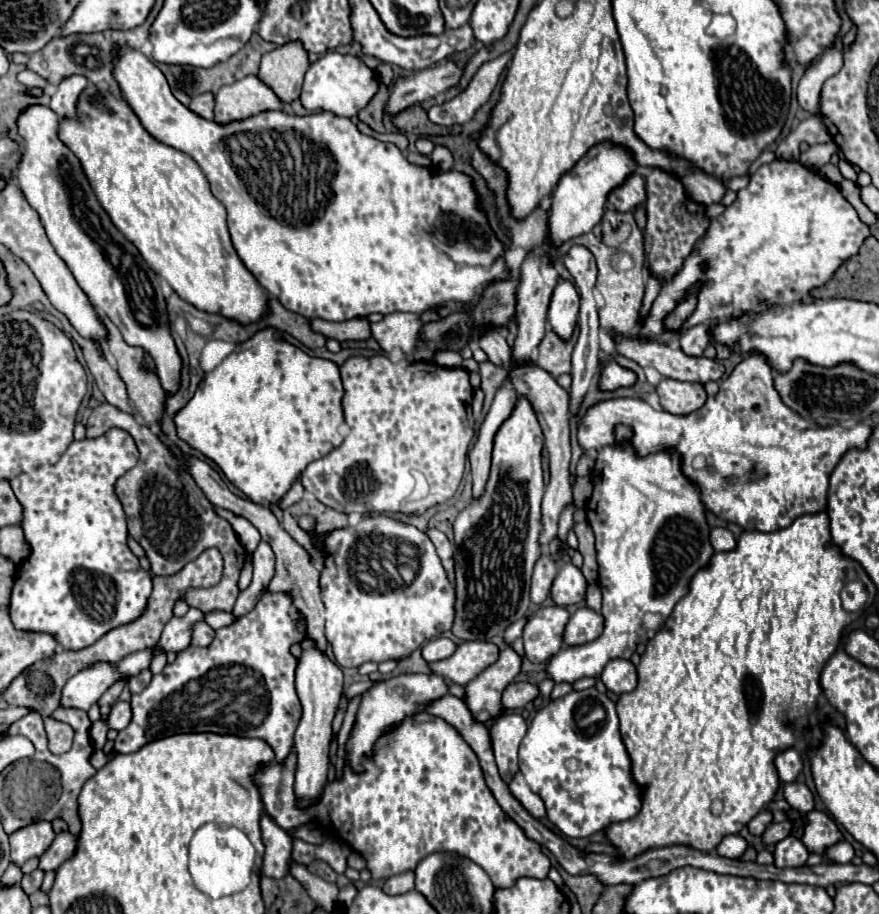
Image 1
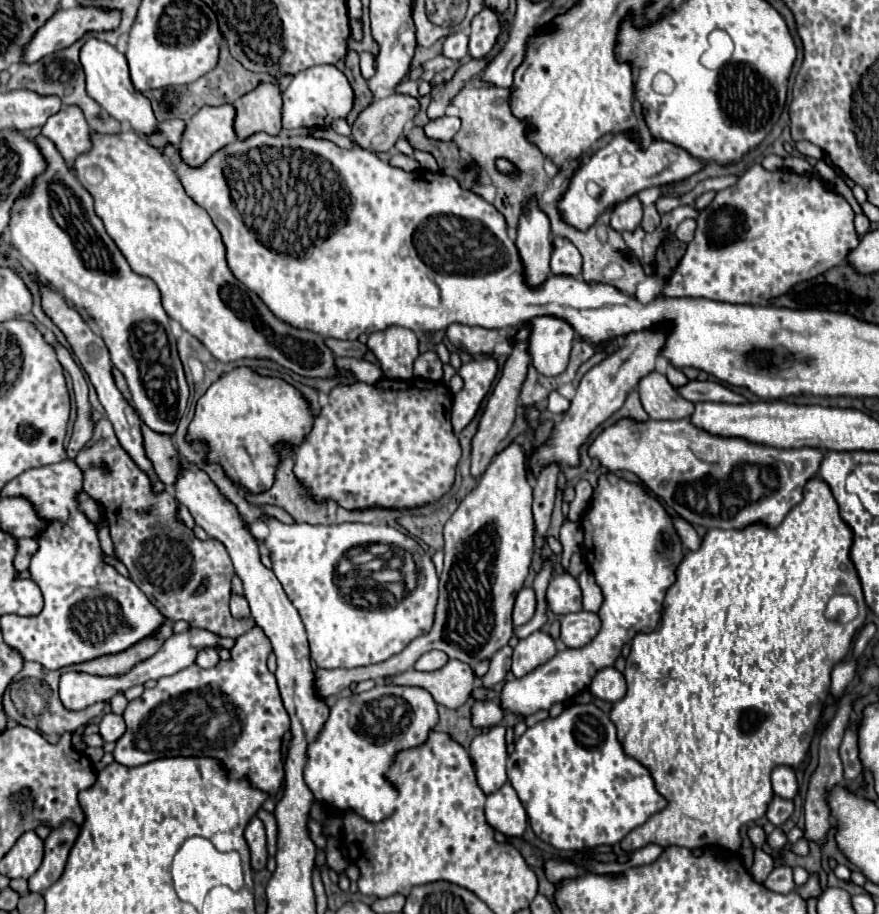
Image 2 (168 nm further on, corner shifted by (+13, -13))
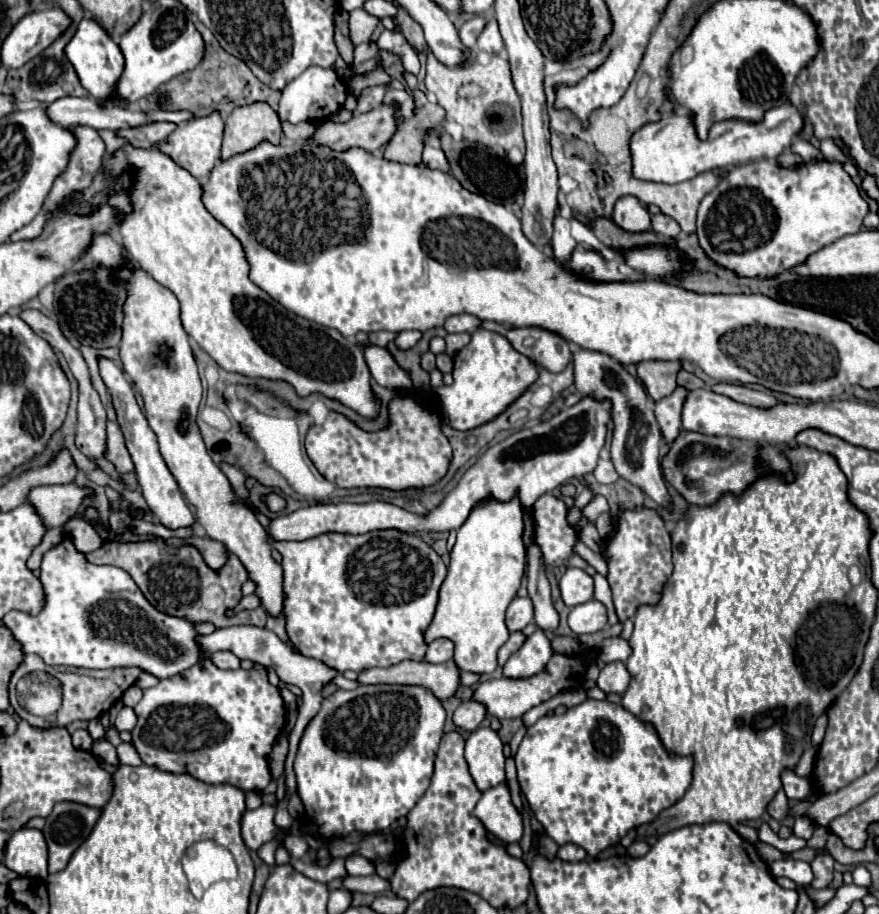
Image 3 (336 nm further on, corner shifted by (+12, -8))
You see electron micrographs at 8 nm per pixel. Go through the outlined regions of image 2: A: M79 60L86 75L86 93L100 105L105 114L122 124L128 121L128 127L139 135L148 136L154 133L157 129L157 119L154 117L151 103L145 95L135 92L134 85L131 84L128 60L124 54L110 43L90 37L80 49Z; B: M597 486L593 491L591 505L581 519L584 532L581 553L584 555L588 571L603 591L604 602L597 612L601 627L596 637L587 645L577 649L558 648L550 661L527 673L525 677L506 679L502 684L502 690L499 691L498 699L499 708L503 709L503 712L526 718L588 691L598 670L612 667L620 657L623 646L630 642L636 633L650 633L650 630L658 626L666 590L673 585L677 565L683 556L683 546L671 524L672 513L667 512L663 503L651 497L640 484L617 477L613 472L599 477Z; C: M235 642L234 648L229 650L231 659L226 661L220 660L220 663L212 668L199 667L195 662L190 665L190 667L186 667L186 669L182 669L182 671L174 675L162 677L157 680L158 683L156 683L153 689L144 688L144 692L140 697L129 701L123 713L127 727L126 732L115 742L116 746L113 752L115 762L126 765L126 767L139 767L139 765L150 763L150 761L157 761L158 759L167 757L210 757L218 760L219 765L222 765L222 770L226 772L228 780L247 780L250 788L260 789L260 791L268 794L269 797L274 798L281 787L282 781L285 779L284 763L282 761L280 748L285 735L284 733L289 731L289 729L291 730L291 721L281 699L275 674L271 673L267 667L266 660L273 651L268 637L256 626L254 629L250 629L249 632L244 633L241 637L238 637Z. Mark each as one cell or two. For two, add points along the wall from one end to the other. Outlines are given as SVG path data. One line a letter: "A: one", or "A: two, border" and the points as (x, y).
A: one
B: one
C: one

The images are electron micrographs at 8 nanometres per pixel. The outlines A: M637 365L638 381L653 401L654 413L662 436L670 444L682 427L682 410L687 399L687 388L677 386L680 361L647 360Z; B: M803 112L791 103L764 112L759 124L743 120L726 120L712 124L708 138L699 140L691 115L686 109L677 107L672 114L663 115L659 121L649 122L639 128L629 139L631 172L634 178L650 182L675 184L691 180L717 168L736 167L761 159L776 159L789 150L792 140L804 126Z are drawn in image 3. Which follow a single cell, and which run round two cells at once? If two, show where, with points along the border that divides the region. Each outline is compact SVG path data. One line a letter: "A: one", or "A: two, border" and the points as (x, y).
A: two, border (677, 386), (667, 396), (653, 403)
B: one

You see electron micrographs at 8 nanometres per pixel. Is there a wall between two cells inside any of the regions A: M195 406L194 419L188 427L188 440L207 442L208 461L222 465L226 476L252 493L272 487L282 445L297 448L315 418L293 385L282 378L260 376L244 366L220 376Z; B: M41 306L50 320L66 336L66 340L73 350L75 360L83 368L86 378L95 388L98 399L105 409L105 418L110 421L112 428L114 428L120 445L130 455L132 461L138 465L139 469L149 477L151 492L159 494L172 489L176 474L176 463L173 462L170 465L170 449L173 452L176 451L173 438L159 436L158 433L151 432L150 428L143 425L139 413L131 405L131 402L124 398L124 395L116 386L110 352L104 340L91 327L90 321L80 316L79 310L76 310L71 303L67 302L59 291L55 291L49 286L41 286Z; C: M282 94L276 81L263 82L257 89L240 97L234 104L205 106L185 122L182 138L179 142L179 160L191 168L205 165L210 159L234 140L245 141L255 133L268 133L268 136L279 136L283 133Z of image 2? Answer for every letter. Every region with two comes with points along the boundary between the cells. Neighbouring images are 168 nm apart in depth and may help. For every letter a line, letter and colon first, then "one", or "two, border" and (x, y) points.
A: one
B: two, border (142, 424), (140, 430), (145, 453), (157, 477), (168, 489)
C: two, border (233, 104), (233, 132), (237, 139)

